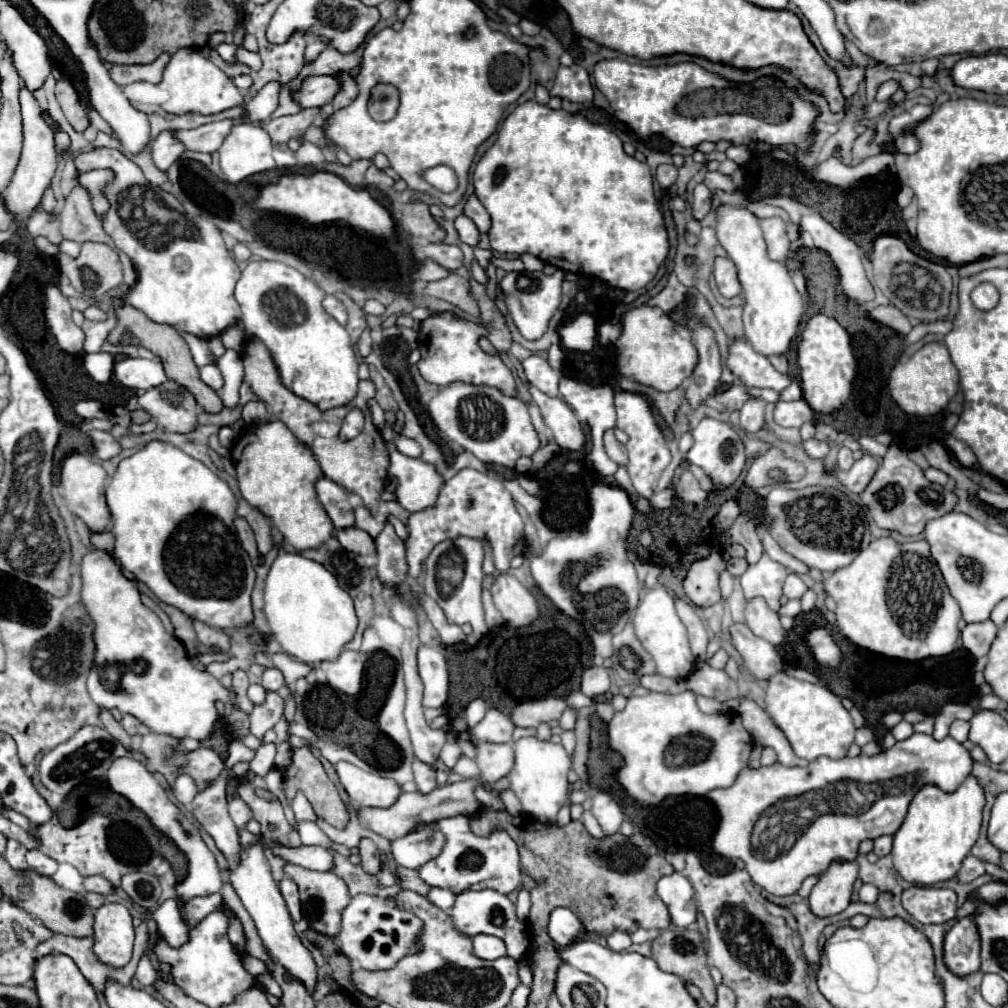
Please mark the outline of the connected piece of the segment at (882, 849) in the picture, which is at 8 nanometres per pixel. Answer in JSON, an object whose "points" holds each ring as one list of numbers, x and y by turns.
{"points":[[881,835,881,837,877,837,875,841,873,841,873,845,875,845,875,853,879,855,879,857,883,857,883,855,887,855,889,851,891,851,891,837,889,835]]}

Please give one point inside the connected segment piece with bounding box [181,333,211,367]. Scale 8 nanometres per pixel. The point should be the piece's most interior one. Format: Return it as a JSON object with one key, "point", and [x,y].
{"point":[198,346]}

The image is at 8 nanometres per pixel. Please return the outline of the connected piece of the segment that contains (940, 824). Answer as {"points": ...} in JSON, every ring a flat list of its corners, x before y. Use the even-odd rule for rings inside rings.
{"points":[[969,775,953,793,945,793,943,789,937,789,937,785,923,785,915,793,903,825,893,835,891,855,899,875,917,885,935,885,955,877,961,861,979,839,983,807,985,791,973,775]]}

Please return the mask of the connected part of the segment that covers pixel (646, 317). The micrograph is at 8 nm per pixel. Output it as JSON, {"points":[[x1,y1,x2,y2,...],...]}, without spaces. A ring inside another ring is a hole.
{"points":[[649,305,635,307,625,315,623,331,615,347,619,373,657,391,673,391,681,387,697,365,697,351,693,347,691,333,685,327,675,325,661,309]]}

